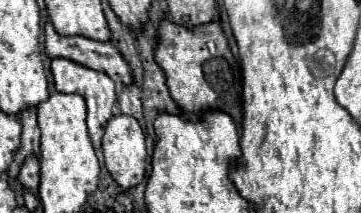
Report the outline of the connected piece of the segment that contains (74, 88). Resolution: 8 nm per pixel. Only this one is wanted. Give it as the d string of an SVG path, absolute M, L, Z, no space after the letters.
M54 59L52 61L52 77L54 77L56 91L60 91L60 93L78 93L78 95L84 97L86 107L88 107L88 121L86 121L88 123L88 133L90 133L90 139L92 139L94 149L98 151L100 149L102 135L104 135L104 125L114 115L114 103L116 103L114 81L106 73L88 69L88 67L78 65L78 63L70 61L70 59Z

